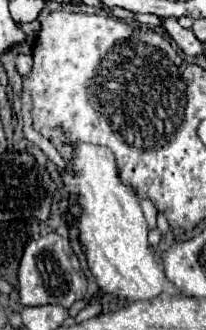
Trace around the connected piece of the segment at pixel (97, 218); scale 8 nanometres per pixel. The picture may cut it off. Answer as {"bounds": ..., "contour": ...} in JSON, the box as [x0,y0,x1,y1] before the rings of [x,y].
{"bounds":[63,143,181,301],"contour":[[[77,143],[75,157],[69,167],[77,173],[75,177],[63,173],[63,181],[69,193],[79,193],[83,207],[79,231],[81,243],[87,247],[87,265],[103,293],[125,297],[129,301],[153,299],[159,293],[179,295],[181,291],[165,277],[163,269],[153,257],[147,243],[147,223],[139,205],[137,195],[125,187],[117,175],[117,163],[113,153],[101,145]]]}

